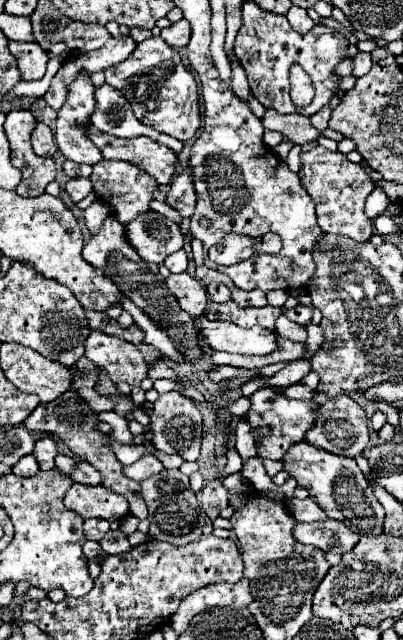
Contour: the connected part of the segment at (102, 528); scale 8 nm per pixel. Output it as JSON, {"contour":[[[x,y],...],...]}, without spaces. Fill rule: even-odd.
{"contour":[[[92,518],[92,520],[86,520],[84,522],[84,536],[86,540],[102,540],[104,534],[110,530],[110,522],[106,520],[100,520],[100,518]]]}

